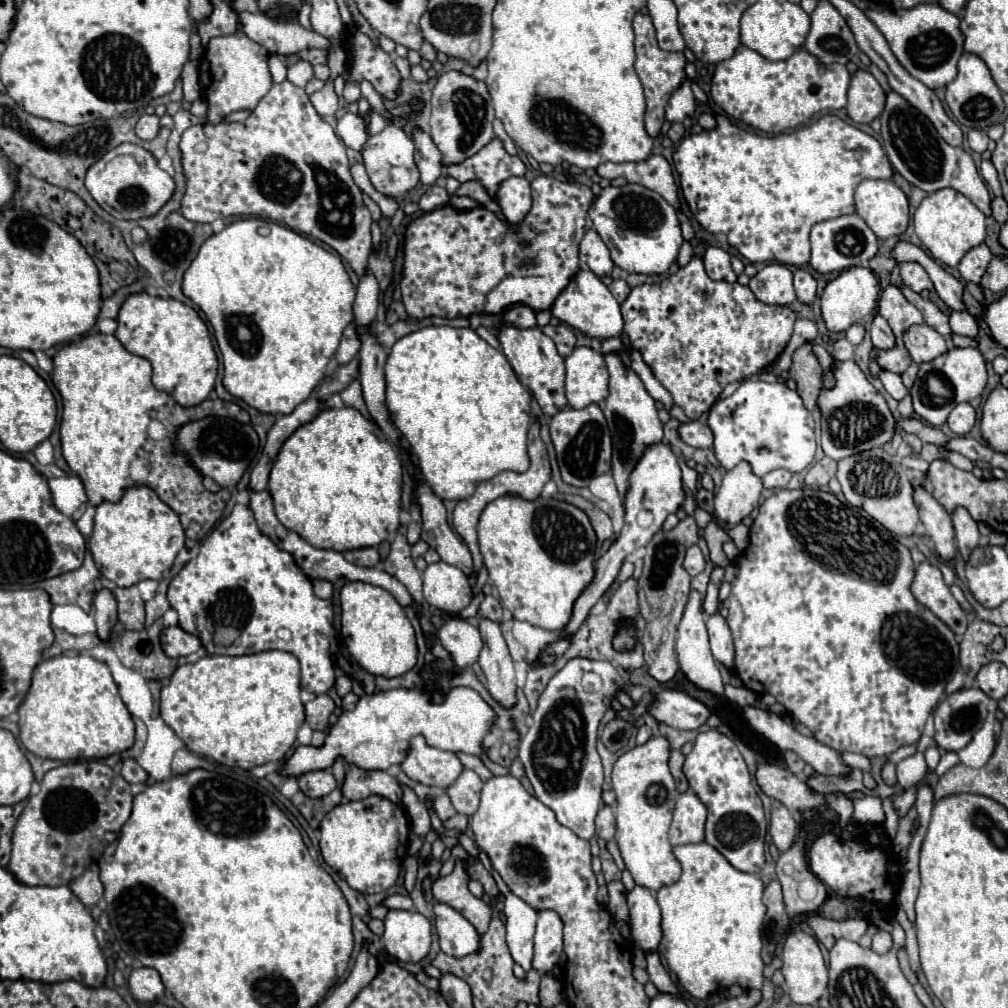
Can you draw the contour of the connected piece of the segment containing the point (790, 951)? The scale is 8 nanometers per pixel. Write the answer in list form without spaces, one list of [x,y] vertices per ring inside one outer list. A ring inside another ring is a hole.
[[[795,930],[783,948],[783,976],[787,994],[795,1004],[815,1004],[827,988],[827,966],[813,936]]]

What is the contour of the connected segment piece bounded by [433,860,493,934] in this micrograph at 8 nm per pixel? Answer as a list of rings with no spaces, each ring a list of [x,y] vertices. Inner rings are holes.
[[[455,862],[455,870],[449,876],[443,876],[435,880],[433,884],[433,896],[439,902],[449,904],[457,912],[461,912],[475,928],[479,934],[485,934],[491,918],[493,918],[493,908],[483,902],[481,898],[473,896],[467,888],[469,876],[463,870],[461,862]]]

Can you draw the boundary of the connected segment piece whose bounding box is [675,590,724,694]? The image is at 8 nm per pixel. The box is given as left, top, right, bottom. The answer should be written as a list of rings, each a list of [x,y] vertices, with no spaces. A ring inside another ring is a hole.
[[[691,590],[687,606],[685,606],[685,612],[683,612],[683,618],[681,618],[681,622],[677,626],[677,644],[675,644],[675,650],[677,650],[677,658],[679,658],[679,666],[681,666],[683,674],[693,684],[697,684],[699,688],[709,690],[713,694],[723,694],[724,683],[720,668],[714,657],[711,656],[710,644],[709,640],[707,640],[707,628],[705,628],[707,616],[701,610],[701,602],[703,602],[701,594],[697,590]]]

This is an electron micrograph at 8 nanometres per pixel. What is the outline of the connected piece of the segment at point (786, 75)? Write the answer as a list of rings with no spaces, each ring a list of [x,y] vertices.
[[[739,46],[735,54],[715,66],[711,78],[711,98],[735,120],[761,132],[779,134],[805,124],[823,110],[839,110],[847,104],[849,72],[843,64],[821,64],[805,48],[797,48],[791,58],[769,62],[755,50]]]

